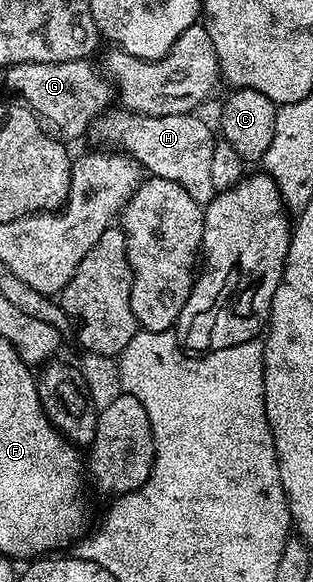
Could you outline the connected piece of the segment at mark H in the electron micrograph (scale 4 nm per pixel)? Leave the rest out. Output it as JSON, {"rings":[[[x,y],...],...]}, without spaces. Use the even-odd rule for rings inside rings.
{"rings":[[[110,108],[91,123],[87,138],[101,148],[116,148],[134,158],[142,171],[163,180],[175,180],[187,188],[191,200],[208,204],[214,196],[211,184],[211,152],[215,134],[196,113],[175,116],[147,116],[134,110]]]}

